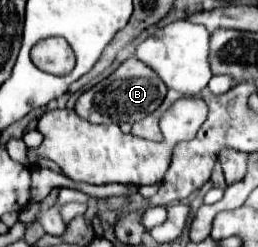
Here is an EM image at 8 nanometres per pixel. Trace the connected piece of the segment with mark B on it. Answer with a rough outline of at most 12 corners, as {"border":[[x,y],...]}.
{"border":[[125,60],[75,102],[81,118],[133,124],[167,88],[149,66]]}

